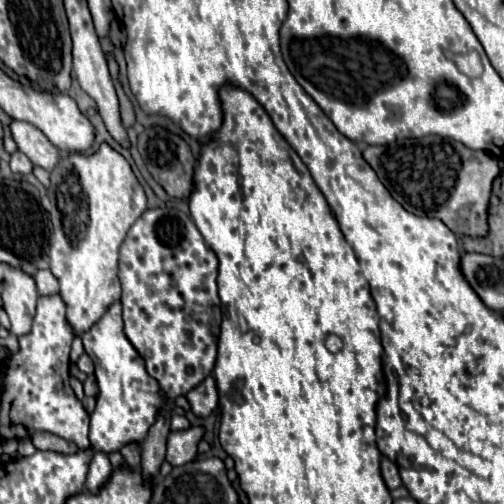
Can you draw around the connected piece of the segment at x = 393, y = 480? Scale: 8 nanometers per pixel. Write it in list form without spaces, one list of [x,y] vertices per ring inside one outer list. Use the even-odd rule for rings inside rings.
[[[382,458],[382,478],[384,478],[384,482],[386,482],[386,486],[388,486],[390,490],[402,486],[398,468],[396,468],[396,464],[392,464],[388,458]]]

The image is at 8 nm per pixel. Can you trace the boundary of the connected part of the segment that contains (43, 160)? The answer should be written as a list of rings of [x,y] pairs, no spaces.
[[[14,120],[10,130],[12,130],[12,136],[14,136],[18,148],[30,158],[30,162],[34,166],[42,166],[48,172],[52,172],[52,168],[56,168],[56,164],[60,162],[60,152],[38,128],[34,128],[28,122]]]

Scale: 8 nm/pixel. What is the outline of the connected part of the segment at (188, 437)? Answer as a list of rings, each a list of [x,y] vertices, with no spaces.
[[[188,428],[182,432],[170,432],[166,462],[172,466],[182,466],[182,464],[192,462],[196,456],[198,442],[200,442],[202,434],[204,434],[202,428]]]

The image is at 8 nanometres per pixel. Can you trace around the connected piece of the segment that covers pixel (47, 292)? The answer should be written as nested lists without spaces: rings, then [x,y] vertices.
[[[38,270],[38,274],[34,276],[36,288],[40,296],[54,296],[58,294],[58,280],[52,276],[50,270]]]

